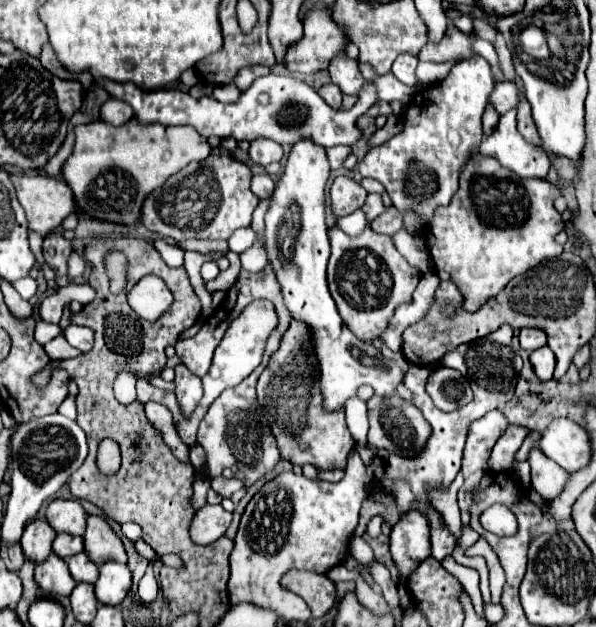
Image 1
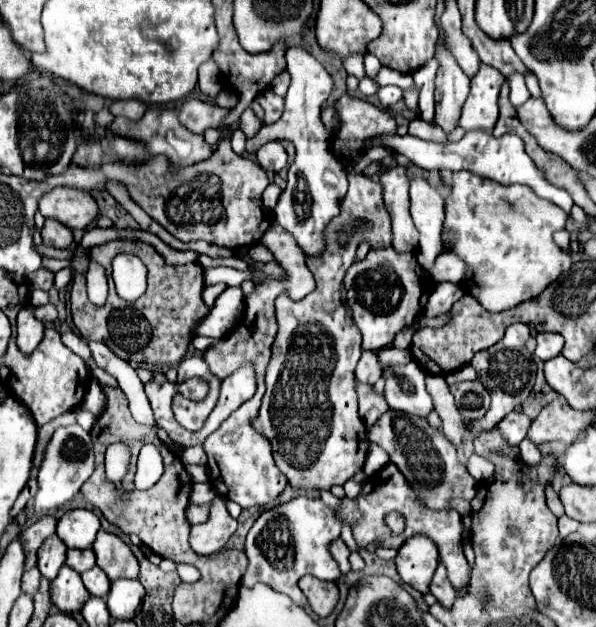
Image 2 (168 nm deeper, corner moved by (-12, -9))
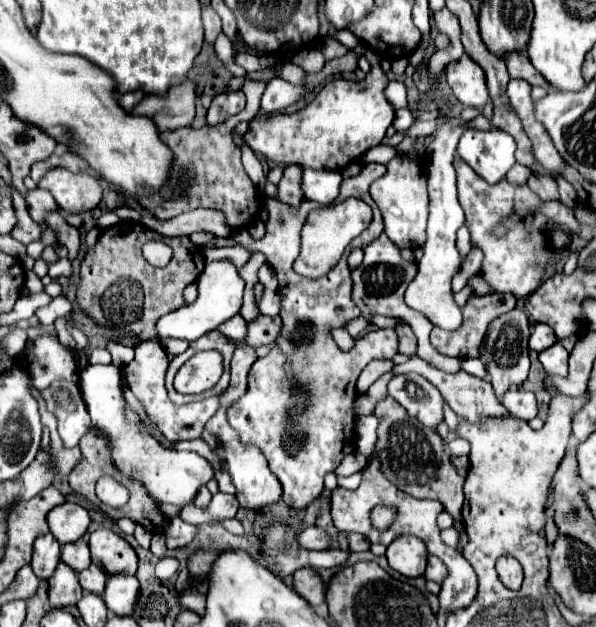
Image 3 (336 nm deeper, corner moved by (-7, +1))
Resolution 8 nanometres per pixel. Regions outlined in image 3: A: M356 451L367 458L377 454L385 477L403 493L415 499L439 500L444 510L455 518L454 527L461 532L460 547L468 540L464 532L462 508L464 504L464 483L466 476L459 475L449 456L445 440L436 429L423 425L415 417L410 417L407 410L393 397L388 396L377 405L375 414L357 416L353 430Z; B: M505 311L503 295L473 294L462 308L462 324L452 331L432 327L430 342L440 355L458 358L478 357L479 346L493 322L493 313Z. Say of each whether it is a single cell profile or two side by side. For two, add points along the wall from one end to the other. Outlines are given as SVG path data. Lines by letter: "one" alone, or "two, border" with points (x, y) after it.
A: two, border (374, 414), (379, 420), (376, 428), (375, 453)
B: one

